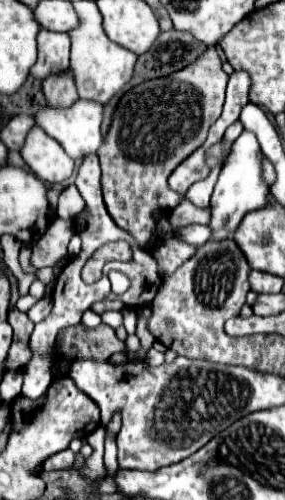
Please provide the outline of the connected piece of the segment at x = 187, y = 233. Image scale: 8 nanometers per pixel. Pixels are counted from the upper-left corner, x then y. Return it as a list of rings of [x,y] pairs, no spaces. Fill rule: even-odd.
[[[191,224],[187,228],[181,228],[177,232],[177,238],[183,240],[183,242],[189,242],[189,244],[195,244],[195,246],[201,246],[203,242],[207,242],[211,238],[213,230],[209,226],[203,226],[203,224]]]

